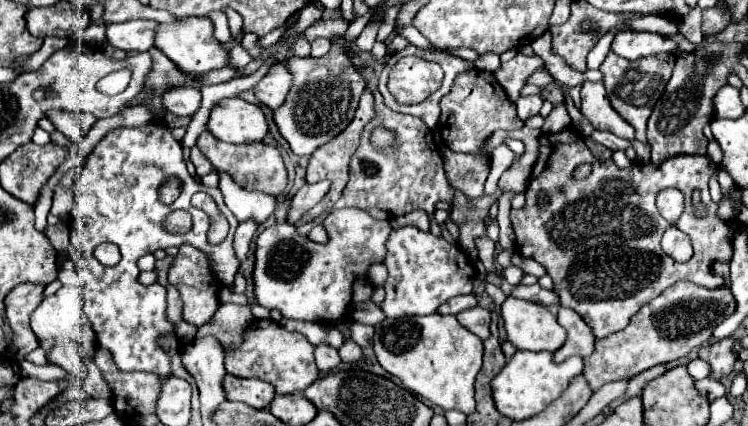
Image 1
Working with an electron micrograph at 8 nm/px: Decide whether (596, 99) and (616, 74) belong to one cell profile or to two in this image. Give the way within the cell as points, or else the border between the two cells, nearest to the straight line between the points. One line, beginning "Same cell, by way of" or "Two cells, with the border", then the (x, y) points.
Two cells, with the border (603, 81), (612, 108), (628, 124), (635, 128), (635, 139)

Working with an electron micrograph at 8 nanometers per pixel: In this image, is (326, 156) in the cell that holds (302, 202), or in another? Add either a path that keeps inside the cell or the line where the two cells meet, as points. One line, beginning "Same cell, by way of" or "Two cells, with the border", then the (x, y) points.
Two cells, with the border (299, 224), (302, 216), (320, 203), (320, 200), (328, 193), (331, 186), (331, 182), (327, 180), (322, 180), (318, 183), (306, 183)

